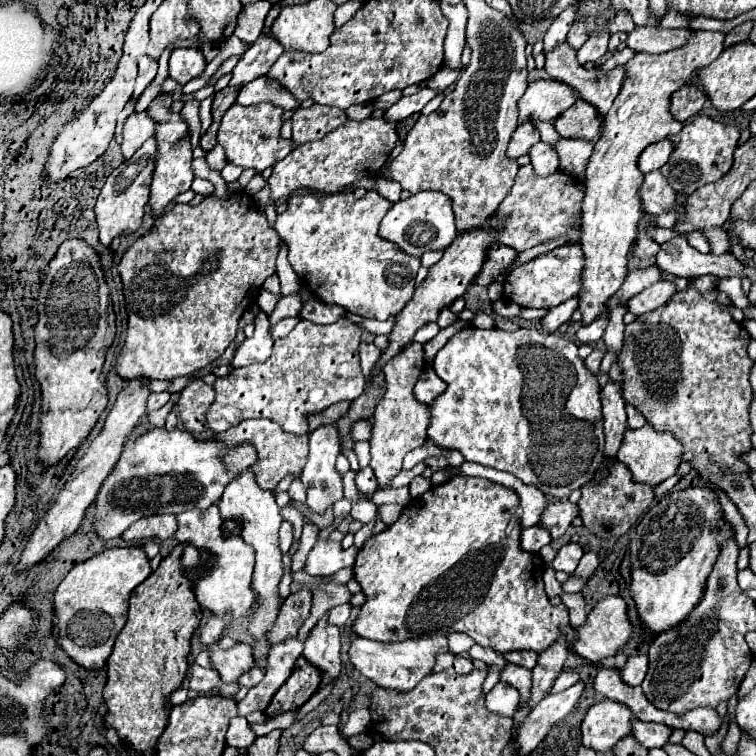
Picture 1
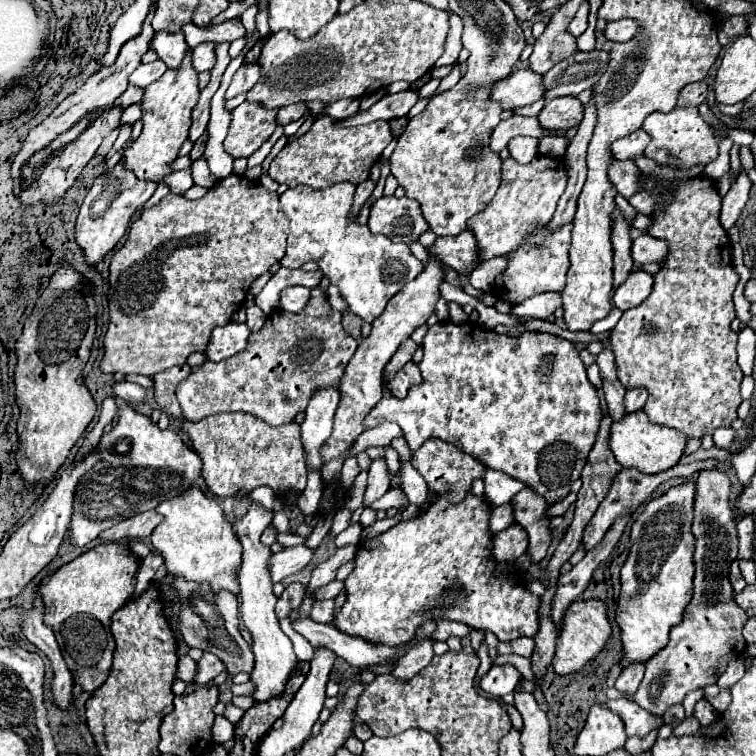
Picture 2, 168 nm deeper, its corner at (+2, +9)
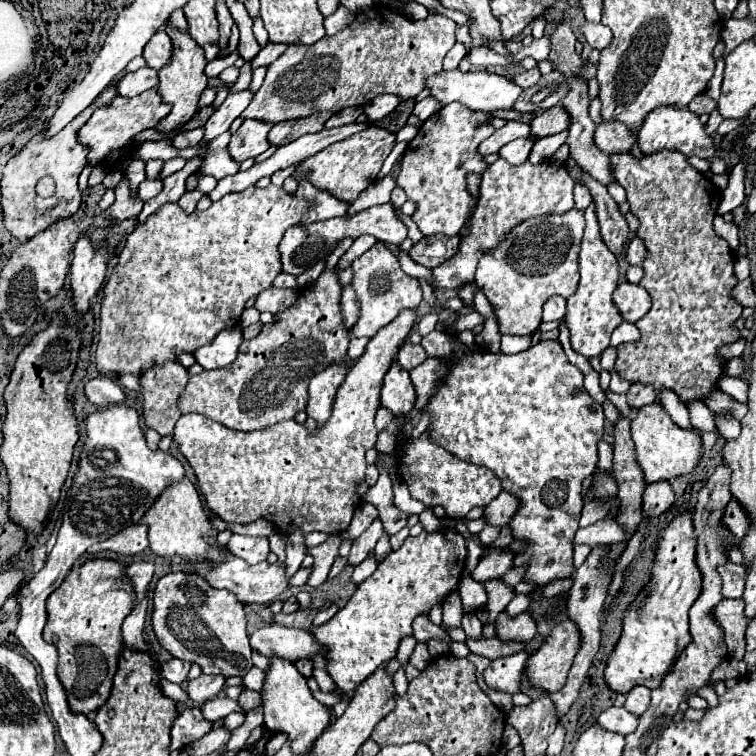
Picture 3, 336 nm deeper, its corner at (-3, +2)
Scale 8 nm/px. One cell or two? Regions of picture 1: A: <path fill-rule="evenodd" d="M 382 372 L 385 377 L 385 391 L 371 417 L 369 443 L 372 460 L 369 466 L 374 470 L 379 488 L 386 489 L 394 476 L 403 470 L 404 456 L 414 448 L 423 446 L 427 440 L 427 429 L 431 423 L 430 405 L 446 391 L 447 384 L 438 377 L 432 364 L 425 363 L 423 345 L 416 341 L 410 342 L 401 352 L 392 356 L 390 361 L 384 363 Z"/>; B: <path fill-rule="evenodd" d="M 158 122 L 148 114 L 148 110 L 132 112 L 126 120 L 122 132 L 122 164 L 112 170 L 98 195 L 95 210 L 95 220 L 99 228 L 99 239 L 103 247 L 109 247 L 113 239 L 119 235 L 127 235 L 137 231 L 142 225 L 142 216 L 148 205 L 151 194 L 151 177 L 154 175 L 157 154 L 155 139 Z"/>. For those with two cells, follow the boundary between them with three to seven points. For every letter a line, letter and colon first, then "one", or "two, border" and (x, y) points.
A: two, border (428, 364), (414, 382), (413, 394), (420, 401), (429, 405)
B: two, border (154, 137), (150, 137), (131, 156), (124, 159)

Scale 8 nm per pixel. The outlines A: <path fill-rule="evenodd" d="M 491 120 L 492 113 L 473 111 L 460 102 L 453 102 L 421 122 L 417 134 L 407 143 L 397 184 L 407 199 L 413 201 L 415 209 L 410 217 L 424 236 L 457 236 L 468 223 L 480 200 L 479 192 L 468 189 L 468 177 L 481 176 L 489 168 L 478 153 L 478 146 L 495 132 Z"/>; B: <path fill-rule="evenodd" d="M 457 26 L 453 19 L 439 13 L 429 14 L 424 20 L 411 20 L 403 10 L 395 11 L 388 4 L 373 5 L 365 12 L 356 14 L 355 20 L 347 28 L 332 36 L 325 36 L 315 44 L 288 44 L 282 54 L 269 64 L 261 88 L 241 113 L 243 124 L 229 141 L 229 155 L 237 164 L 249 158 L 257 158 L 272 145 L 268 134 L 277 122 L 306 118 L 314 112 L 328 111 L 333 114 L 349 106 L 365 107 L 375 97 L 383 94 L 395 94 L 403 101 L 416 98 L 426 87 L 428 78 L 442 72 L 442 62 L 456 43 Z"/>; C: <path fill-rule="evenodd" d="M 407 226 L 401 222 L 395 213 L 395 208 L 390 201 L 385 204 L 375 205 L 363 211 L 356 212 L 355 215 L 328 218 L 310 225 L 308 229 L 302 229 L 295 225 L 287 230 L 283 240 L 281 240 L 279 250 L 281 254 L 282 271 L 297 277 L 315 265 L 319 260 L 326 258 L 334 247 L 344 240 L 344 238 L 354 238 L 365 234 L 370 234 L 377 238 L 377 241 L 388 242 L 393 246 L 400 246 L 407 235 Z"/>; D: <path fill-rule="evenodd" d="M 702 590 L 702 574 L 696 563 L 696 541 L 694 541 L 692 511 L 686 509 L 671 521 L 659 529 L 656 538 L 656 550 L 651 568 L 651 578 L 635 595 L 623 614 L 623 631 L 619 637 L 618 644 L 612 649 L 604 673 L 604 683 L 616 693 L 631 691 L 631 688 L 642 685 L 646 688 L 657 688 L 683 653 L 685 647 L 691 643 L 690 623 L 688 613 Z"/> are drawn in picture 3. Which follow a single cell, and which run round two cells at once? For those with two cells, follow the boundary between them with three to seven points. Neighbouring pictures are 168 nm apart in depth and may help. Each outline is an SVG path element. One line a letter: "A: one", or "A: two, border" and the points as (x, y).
A: one
B: two, border (243, 119), (256, 118), (270, 121), (273, 124)
C: one
D: one

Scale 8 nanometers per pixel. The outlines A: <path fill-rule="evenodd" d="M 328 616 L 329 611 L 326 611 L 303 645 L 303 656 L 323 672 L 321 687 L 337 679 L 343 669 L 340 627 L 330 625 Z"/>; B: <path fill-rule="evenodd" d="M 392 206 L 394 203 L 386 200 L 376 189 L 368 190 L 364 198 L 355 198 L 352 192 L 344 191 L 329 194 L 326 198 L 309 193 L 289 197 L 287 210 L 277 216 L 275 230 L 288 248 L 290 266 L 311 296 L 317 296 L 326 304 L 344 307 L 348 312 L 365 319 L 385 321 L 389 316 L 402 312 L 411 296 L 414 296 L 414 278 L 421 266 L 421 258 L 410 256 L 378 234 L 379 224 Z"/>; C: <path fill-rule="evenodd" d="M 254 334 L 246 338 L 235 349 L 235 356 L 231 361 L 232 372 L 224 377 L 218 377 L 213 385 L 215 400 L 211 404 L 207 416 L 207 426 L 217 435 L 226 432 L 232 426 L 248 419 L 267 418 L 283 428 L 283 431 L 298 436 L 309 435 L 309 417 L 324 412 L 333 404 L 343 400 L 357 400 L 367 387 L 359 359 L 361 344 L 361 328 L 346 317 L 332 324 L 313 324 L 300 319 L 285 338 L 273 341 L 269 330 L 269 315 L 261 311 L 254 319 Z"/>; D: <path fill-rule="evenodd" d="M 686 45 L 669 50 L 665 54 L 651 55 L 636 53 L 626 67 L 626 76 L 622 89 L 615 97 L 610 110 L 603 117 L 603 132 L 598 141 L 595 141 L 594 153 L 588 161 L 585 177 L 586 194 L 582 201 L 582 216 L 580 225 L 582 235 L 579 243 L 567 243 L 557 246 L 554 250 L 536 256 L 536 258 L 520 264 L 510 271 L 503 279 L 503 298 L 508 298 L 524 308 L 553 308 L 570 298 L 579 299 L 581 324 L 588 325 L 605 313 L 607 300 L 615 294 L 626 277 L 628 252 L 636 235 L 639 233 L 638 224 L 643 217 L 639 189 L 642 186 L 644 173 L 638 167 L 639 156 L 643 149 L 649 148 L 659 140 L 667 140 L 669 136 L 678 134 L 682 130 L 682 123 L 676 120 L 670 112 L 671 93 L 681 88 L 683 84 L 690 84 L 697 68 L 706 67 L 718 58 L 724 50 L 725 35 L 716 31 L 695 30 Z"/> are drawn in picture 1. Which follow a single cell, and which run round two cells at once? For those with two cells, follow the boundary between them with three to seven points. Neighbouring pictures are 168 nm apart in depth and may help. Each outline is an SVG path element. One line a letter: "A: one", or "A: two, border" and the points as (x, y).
A: one
B: one
C: two, border (274, 341), (269, 356), (263, 362), (249, 363), (233, 368)
D: two, border (579, 243), (584, 258), (584, 265), (581, 272), (582, 283), (576, 293), (577, 296)

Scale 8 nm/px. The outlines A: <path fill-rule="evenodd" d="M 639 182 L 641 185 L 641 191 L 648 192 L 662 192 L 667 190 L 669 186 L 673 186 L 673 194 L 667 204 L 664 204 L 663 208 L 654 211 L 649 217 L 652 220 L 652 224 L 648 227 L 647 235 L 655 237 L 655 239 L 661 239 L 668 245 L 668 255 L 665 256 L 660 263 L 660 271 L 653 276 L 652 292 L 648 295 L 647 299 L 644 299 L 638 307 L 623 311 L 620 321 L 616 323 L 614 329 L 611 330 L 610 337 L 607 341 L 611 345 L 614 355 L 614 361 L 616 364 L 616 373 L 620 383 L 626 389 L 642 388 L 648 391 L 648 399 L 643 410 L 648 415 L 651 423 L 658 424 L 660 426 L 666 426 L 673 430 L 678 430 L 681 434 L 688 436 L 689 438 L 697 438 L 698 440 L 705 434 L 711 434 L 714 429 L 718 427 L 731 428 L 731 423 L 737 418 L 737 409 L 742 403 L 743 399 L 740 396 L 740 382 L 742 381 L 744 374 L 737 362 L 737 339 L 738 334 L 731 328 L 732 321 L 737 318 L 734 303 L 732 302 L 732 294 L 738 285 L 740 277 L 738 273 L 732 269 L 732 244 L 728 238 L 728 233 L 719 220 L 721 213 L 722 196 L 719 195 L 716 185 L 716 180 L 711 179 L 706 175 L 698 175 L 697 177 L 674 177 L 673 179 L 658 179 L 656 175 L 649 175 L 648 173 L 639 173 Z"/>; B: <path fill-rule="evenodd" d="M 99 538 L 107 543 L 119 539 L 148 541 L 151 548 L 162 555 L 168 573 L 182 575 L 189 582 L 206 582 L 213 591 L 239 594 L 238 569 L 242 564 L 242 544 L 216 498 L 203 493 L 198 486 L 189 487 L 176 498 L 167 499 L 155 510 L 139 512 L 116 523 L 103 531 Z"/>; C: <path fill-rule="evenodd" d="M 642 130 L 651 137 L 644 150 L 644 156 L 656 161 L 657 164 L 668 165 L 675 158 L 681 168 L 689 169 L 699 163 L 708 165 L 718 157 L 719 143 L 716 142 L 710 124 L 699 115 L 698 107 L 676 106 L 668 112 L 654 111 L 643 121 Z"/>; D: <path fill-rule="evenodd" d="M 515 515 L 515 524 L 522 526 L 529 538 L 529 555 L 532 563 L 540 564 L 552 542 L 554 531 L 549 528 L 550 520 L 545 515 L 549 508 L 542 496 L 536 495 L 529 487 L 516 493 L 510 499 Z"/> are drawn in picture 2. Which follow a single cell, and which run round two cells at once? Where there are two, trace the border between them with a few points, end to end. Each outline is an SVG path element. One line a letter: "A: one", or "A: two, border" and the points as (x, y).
A: one
B: two, border (155, 509), (162, 517), (148, 535), (148, 540)
C: one
D: one

